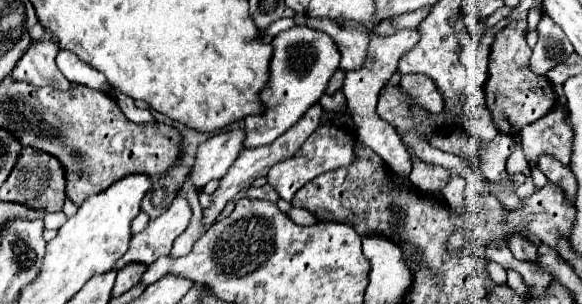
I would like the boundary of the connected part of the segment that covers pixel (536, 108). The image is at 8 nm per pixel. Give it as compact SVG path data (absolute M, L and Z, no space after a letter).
M514 20L494 36L494 44L490 50L486 104L496 128L502 134L519 134L524 126L544 118L558 104L550 80L530 70L532 50L526 44L526 32L526 20Z

